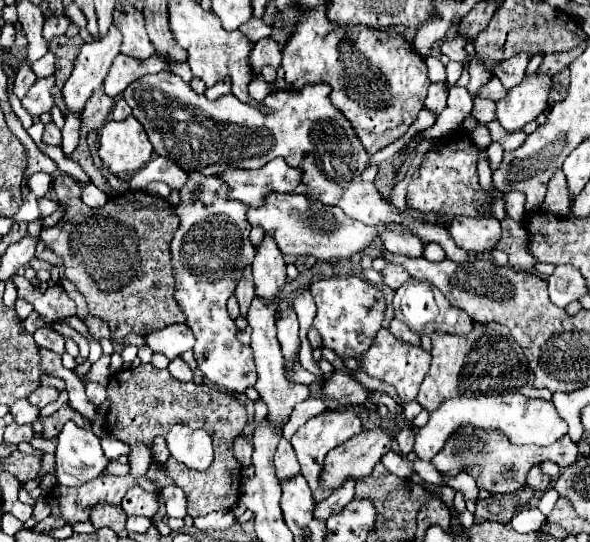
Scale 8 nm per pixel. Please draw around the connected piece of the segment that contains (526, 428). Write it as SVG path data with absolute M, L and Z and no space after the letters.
M508 393L498 397L456 397L444 401L430 415L430 421L422 429L418 429L414 443L416 455L424 461L430 461L446 445L448 437L456 433L456 429L462 425L502 431L506 437L510 437L514 445L550 445L568 431L564 419L558 415L552 401L530 399L522 393Z

